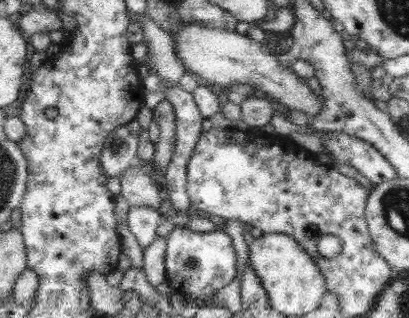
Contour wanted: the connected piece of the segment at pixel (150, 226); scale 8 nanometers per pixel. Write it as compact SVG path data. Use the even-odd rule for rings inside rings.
M134 206L130 207L127 220L130 230L136 234L140 244L148 247L158 238L156 231L164 222L164 218L165 216L152 206Z

